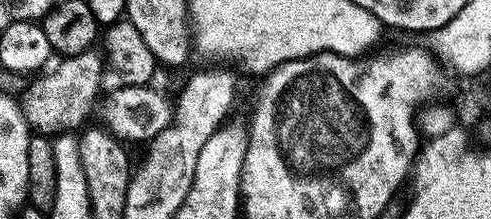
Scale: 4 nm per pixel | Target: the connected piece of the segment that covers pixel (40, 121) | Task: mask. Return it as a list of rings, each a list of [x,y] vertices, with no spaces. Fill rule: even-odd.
[[[92,50],[84,52],[77,52],[74,56],[68,56],[59,59],[59,64],[55,66],[54,72],[43,71],[41,74],[35,75],[30,85],[23,90],[22,96],[20,95],[20,107],[22,109],[22,117],[30,125],[35,133],[45,134],[47,137],[54,138],[59,134],[70,134],[75,130],[74,127],[82,120],[82,115],[89,110],[99,99],[98,96],[98,83],[102,80],[102,67],[99,55],[97,56]]]

